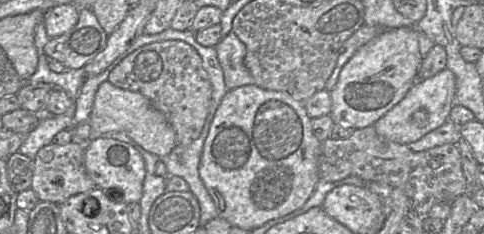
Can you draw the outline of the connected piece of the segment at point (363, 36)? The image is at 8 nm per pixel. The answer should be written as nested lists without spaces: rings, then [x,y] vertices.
[[[363,24],[342,46],[335,69],[328,79],[325,89],[331,92],[337,84],[340,72],[349,59],[364,45],[383,34],[389,28]]]

